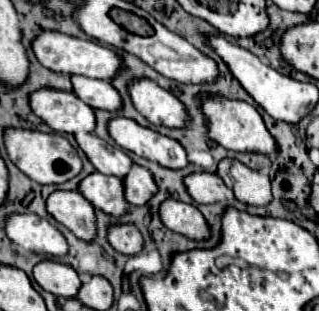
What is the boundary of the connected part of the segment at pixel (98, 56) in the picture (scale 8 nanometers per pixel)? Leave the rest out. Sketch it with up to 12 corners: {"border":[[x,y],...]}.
{"border":[[41,33],[47,69],[111,81],[123,57],[89,39]]}

